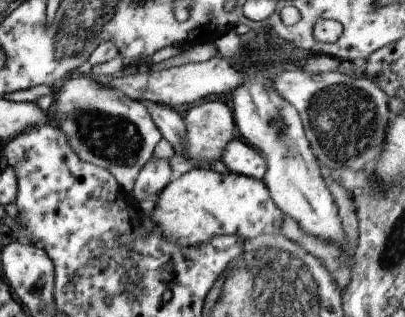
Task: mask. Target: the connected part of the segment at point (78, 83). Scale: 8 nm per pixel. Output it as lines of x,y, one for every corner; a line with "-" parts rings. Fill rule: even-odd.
85,74
81,78
67,78
55,88
54,103
50,114
53,123
67,134
71,150
85,162
108,170
121,186
131,193
136,176
151,160
151,155
161,134
151,118
151,112
140,102
133,102
123,92
101,83
99,77

